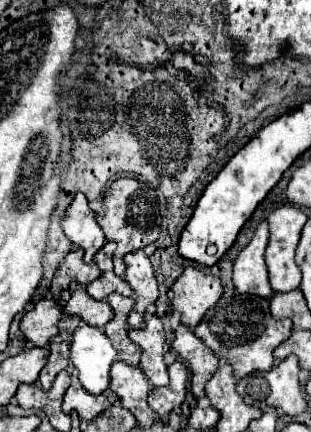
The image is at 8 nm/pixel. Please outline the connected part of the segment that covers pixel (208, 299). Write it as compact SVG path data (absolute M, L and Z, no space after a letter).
M184 268L182 276L172 284L170 310L180 314L180 322L188 328L198 326L206 310L222 296L222 284L216 276L198 268Z

